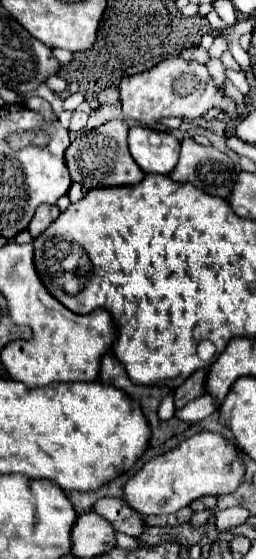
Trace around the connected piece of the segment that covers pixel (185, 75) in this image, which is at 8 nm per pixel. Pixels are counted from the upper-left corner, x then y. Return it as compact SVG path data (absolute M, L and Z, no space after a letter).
M169 56L167 60L159 62L151 70L123 78L119 90L121 90L121 104L123 104L125 118L143 122L147 126L157 124L165 116L197 120L209 108L219 108L227 114L233 114L237 110L235 100L225 96L215 86L215 80L209 76L207 66L195 60L185 60L183 56Z

